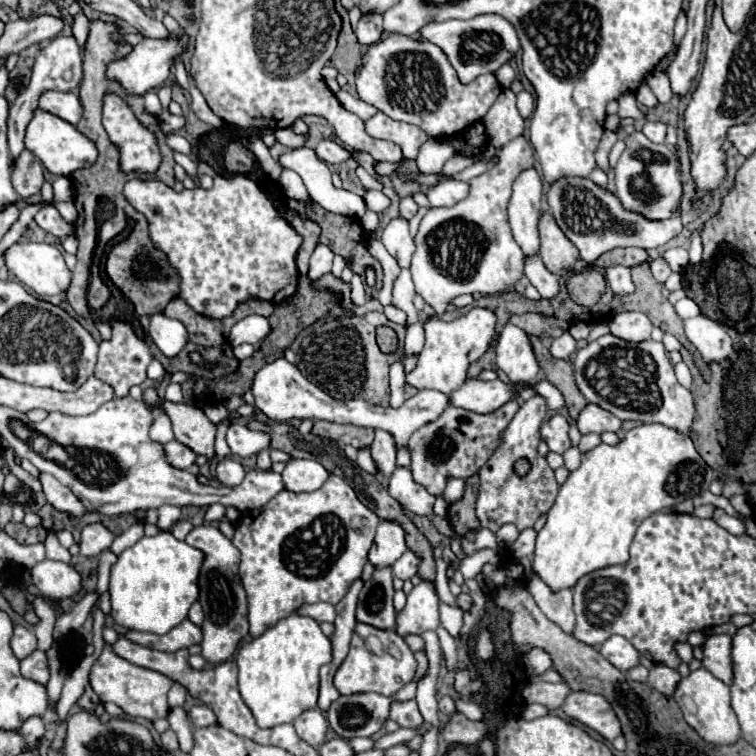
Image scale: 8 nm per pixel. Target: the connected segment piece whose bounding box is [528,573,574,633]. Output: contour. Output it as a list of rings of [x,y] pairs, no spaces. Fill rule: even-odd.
[[[530,573],[528,591],[532,593],[540,611],[556,623],[562,631],[572,633],[574,627],[574,611],[572,611],[572,589],[552,591],[536,573]]]

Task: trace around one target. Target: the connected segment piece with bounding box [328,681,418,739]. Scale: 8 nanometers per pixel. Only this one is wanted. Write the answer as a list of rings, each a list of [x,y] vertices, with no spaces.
[[[410,681],[406,687],[402,687],[394,697],[386,697],[386,695],[378,695],[378,693],[356,693],[356,695],[342,695],[338,701],[334,701],[328,709],[328,721],[330,721],[330,727],[344,739],[352,739],[352,737],[372,737],[376,735],[384,721],[388,719],[388,713],[390,713],[390,705],[396,701],[396,703],[402,703],[402,701],[410,701],[416,697],[416,687],[418,687],[418,681]]]

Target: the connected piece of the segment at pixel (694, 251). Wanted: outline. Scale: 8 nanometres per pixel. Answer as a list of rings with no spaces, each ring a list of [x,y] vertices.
[[[694,229],[692,231],[692,245],[690,245],[690,263],[698,265],[702,261],[702,239],[700,239],[700,231]]]

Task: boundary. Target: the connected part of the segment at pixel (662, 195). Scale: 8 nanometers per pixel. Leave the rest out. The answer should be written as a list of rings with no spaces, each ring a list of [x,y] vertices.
[[[634,131],[626,137],[626,149],[618,159],[616,195],[626,209],[638,211],[648,219],[666,219],[682,201],[682,183],[678,177],[678,159],[666,145],[652,143],[644,133]]]

